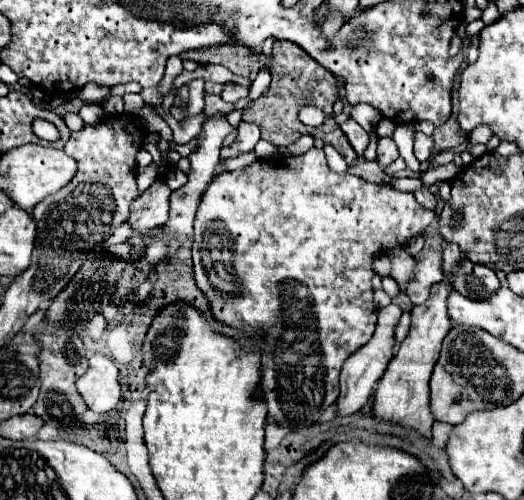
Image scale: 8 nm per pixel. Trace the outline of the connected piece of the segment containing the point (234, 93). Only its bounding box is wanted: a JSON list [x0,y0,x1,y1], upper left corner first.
[220,85,249,103]

